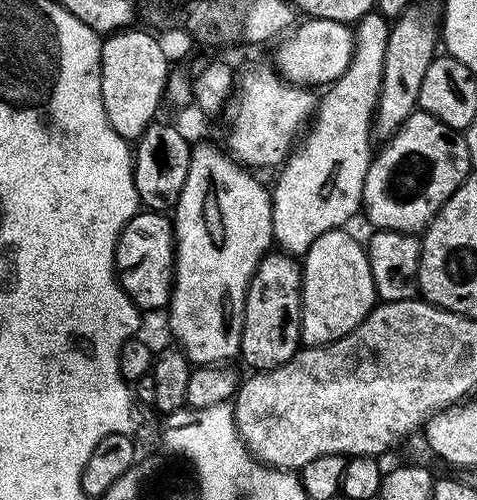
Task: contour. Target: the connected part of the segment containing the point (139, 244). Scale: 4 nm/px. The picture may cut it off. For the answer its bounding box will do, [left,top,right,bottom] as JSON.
[113,209,173,311]

